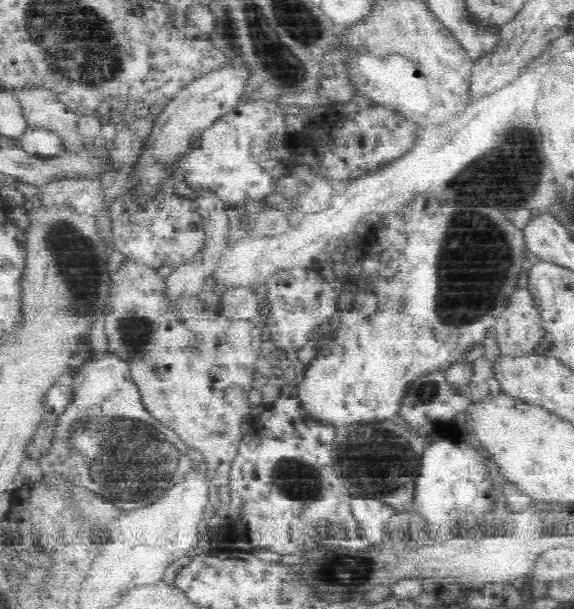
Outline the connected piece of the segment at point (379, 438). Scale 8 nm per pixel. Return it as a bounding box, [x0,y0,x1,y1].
[332,419,433,514]

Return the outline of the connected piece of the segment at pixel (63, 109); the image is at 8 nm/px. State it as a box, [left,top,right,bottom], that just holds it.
[12,85,87,151]

